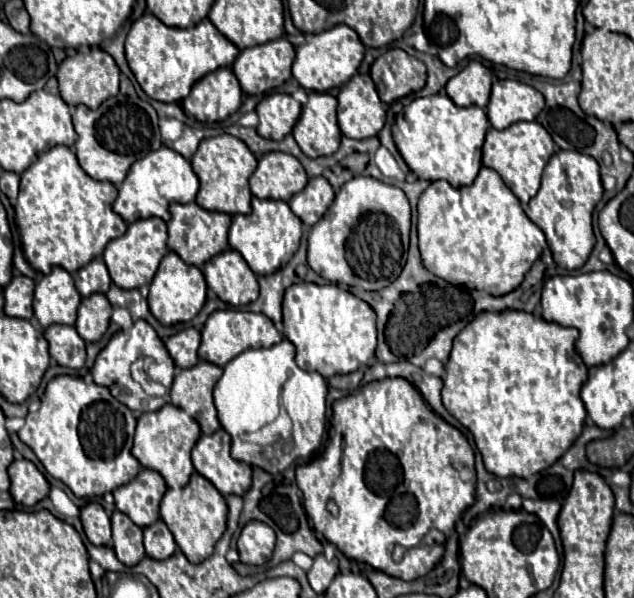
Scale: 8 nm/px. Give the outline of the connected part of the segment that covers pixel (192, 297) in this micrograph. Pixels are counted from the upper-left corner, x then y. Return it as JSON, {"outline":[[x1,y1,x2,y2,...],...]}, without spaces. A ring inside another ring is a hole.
{"outline":[[167,253,153,277,153,283,149,287,149,297,147,297,147,303,149,303,149,309,153,313,153,317,165,325,165,327,171,327,171,325,177,325,177,323,187,323,191,321,203,307,205,303,205,293,207,293,207,285,205,285,205,279,203,279,203,273,193,267,193,265,187,265,177,253]]}

